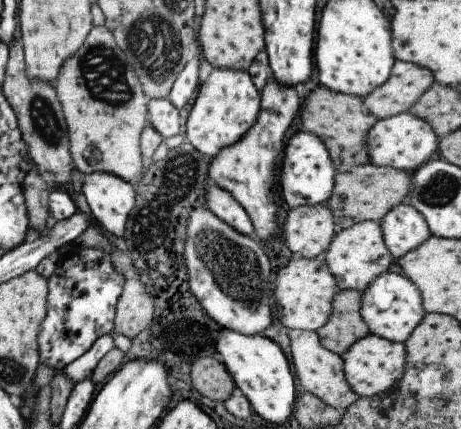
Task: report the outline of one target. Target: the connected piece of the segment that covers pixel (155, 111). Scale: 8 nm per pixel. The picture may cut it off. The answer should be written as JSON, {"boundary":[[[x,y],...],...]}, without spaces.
{"boundary":[[[167,98],[149,99],[146,107],[146,118],[148,124],[164,140],[166,137],[173,137],[179,131],[178,109],[171,105]]]}

